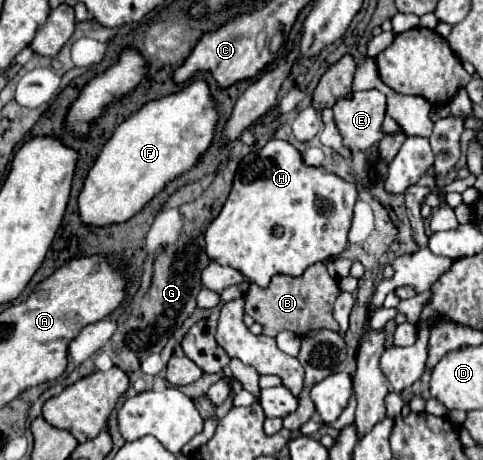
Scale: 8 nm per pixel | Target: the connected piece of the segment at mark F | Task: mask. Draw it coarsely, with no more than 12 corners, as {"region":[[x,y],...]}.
{"region":[[205,80],[113,130],[77,200],[89,226],[131,220],[213,144]]}

